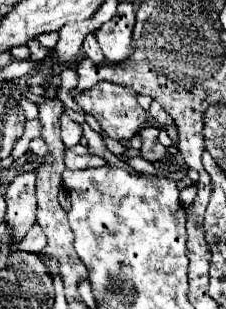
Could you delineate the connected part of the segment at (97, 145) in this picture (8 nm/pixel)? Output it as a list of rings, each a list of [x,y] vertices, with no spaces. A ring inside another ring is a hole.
[[[81,125],[81,127],[83,127],[83,137],[89,141],[89,143],[87,143],[87,147],[89,147],[91,155],[99,155],[99,157],[107,159],[107,163],[109,163],[109,165],[117,165],[117,167],[124,168],[130,173],[137,173],[127,163],[121,161],[119,157],[115,157],[111,151],[107,151],[107,147],[105,147],[105,143],[103,143],[103,139],[101,139],[101,135],[99,135],[99,133],[95,133],[89,125]]]

